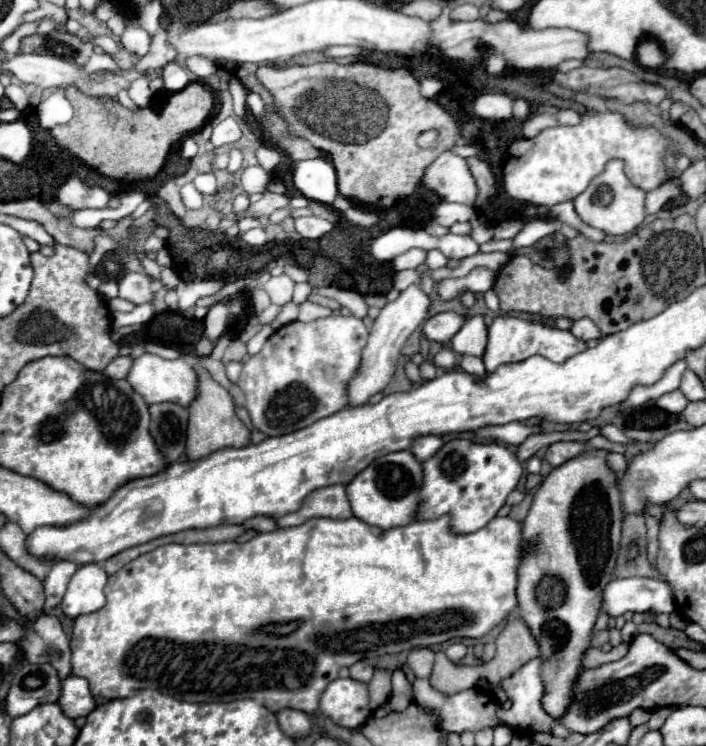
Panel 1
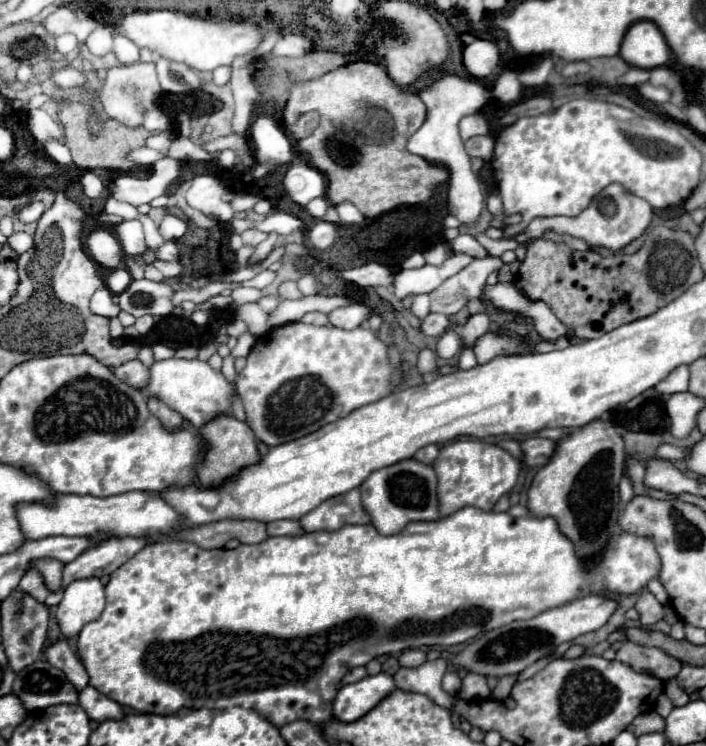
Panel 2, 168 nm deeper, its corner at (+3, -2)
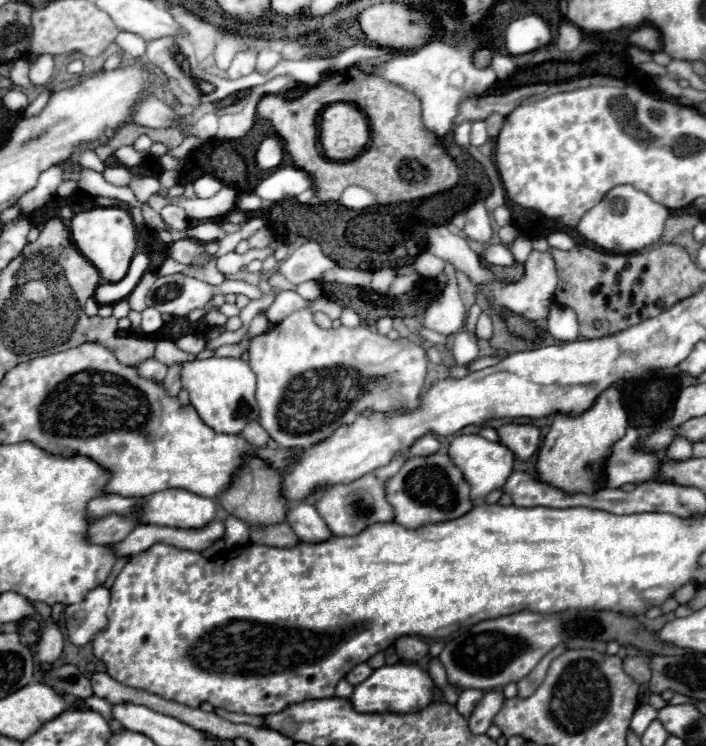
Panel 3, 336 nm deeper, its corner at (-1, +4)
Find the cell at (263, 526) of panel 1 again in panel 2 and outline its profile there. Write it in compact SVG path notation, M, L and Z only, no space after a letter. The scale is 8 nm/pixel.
M277 520L267 524L267 532L269 536L297 536L303 530L299 528L297 520Z

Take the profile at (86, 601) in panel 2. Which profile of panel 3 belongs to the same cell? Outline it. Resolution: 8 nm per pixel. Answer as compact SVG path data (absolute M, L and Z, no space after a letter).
M105 586L89 590L81 604L67 606L65 626L69 640L77 646L89 644L97 632L107 628L107 608L109 608L109 590Z

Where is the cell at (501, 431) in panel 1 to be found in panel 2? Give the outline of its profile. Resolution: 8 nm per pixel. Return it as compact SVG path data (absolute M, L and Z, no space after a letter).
M661 444L661 446L657 446L653 456L663 458L663 460L681 460L681 458L685 458L685 454L687 454L685 448L677 448L677 446L671 446L671 444Z

